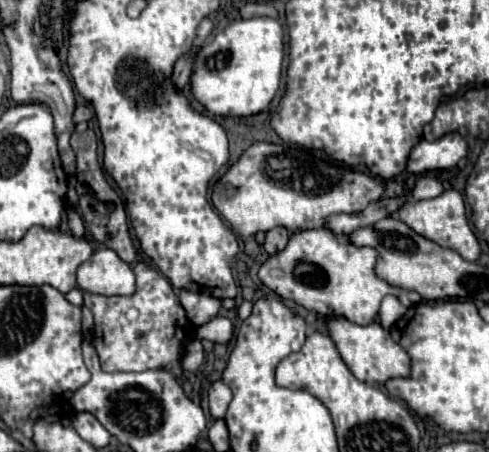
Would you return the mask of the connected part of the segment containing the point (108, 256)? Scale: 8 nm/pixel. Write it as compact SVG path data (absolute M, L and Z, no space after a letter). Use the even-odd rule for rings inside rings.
M98 249L78 267L78 287L98 295L132 295L136 281L132 267L112 249Z

